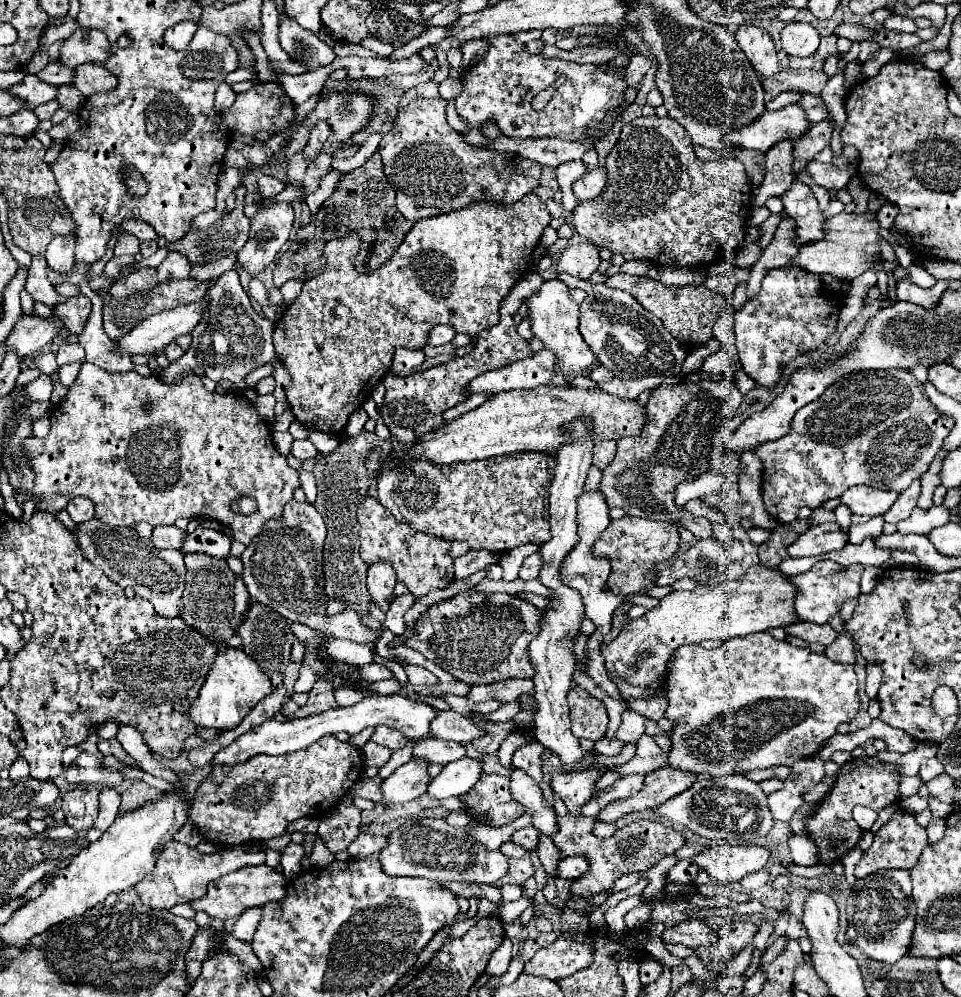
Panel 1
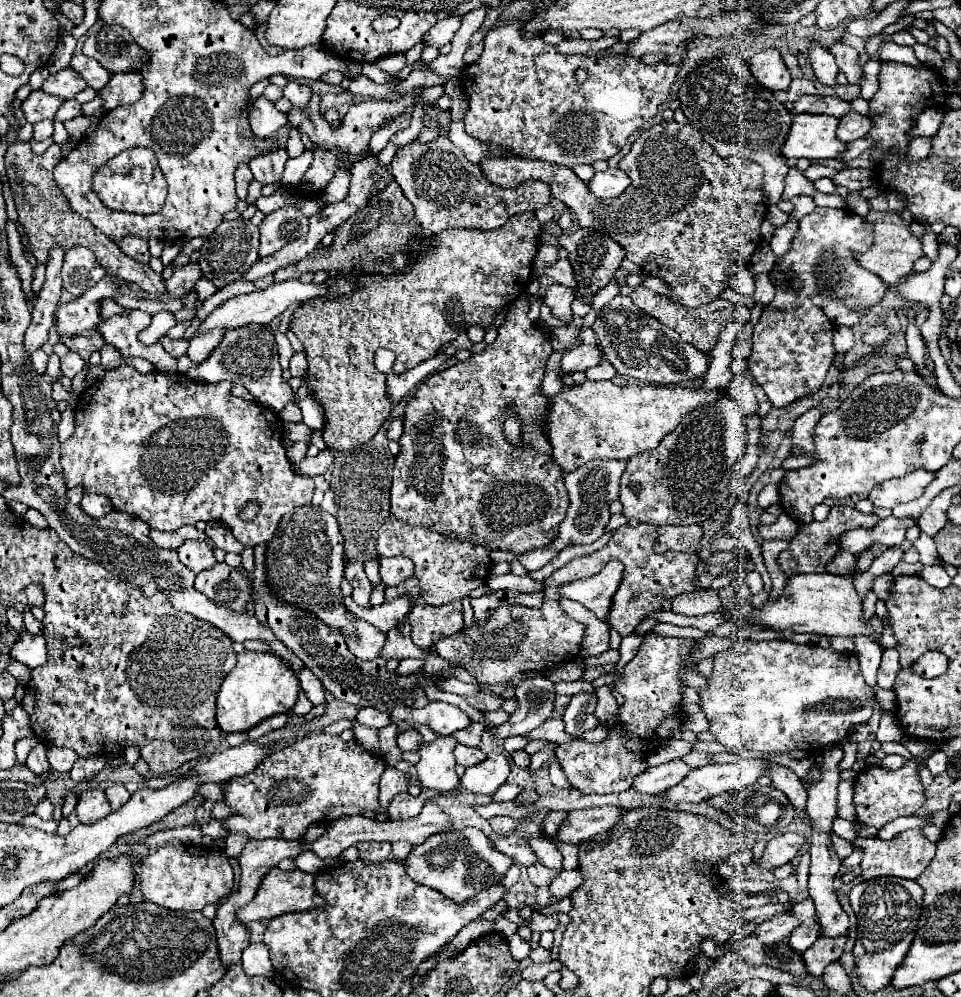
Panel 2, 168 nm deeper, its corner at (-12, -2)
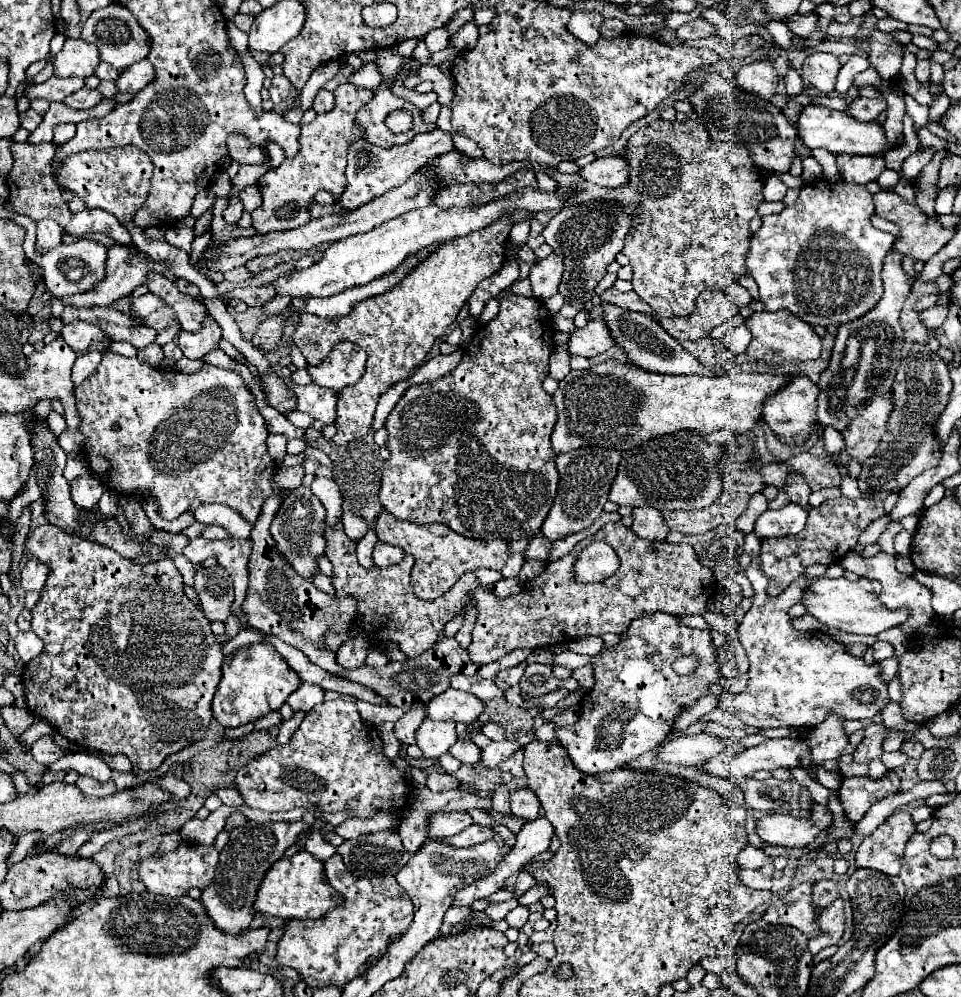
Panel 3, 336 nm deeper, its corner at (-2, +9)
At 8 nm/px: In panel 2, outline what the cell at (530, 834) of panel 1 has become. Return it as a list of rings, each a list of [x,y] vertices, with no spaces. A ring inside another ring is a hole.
[[[508,835],[508,837],[500,837],[498,841],[494,841],[494,847],[506,855],[510,855],[516,863],[522,865],[532,865],[536,863],[536,855],[528,845],[528,839],[524,837],[516,837],[516,835]]]

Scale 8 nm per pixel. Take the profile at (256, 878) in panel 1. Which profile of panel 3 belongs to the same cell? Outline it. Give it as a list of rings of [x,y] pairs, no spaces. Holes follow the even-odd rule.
[[[306,850],[296,852],[292,858],[278,860],[266,874],[254,902],[256,912],[278,916],[284,920],[286,918],[320,918],[334,906],[336,906],[336,890],[326,880],[324,862],[320,862]]]

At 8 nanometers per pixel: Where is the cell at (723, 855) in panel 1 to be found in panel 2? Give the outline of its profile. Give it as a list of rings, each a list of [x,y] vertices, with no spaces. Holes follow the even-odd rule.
[[[784,833],[784,835],[774,837],[772,841],[768,841],[760,861],[754,863],[756,869],[760,873],[766,873],[766,871],[772,871],[772,869],[776,869],[776,867],[780,867],[784,863],[790,863],[798,855],[804,841],[806,839],[796,835],[796,833]]]

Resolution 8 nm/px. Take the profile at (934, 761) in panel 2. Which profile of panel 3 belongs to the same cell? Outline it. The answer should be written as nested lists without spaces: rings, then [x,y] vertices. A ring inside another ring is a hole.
[[[910,738],[910,740],[906,740],[906,742],[900,746],[900,752],[904,752],[908,758],[920,758],[922,752],[924,752],[924,746],[922,746],[918,740]]]

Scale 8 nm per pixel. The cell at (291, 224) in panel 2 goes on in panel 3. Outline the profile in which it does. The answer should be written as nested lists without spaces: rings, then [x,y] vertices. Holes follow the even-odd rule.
[[[342,84],[334,90],[336,106],[328,114],[316,116],[310,124],[302,124],[300,134],[300,150],[294,158],[286,158],[278,168],[268,170],[260,180],[260,194],[262,206],[252,212],[252,226],[258,234],[266,234],[272,230],[292,230],[302,224],[310,222],[310,202],[314,200],[316,192],[326,190],[338,202],[346,188],[346,152],[352,140],[358,140],[362,132],[354,124],[356,112],[368,104],[372,92],[366,88],[356,88],[352,84]]]

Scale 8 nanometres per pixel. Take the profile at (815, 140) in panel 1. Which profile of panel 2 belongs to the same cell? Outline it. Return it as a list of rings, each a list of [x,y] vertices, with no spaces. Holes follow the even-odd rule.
[[[848,113],[848,115],[840,117],[836,137],[842,143],[850,143],[850,141],[856,141],[856,139],[864,137],[870,131],[870,127],[872,127],[872,121],[868,117],[858,115],[858,113]]]

